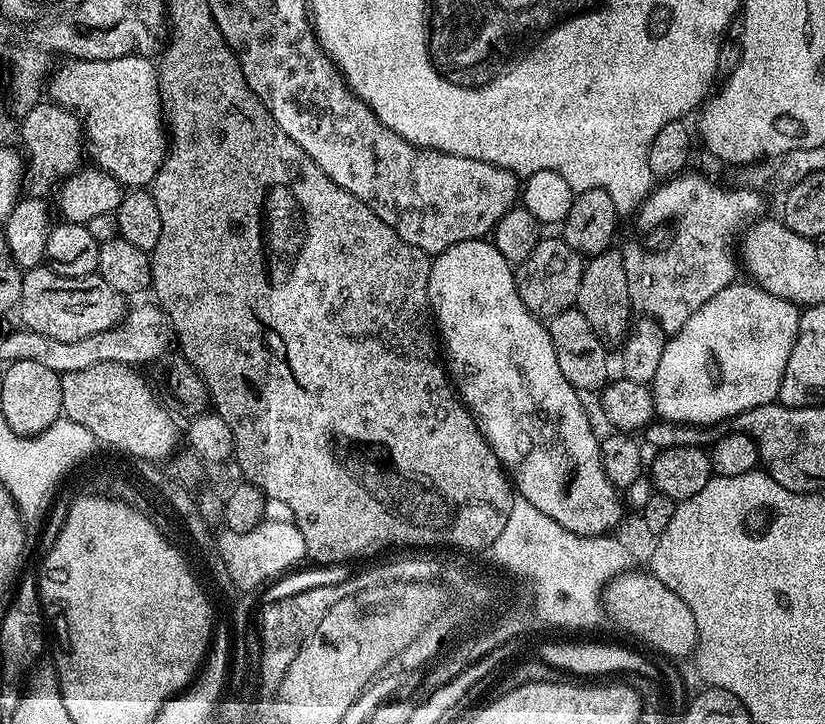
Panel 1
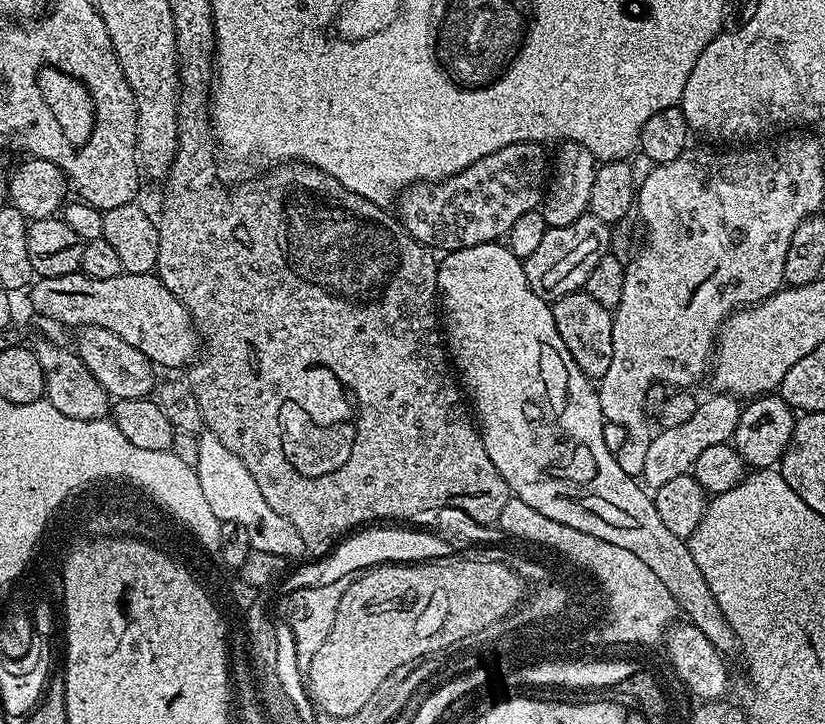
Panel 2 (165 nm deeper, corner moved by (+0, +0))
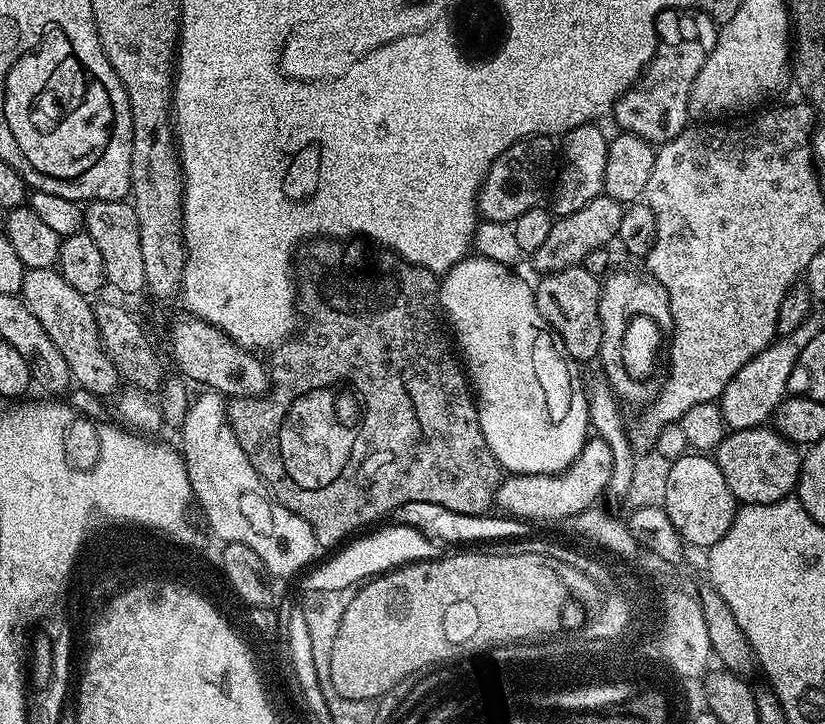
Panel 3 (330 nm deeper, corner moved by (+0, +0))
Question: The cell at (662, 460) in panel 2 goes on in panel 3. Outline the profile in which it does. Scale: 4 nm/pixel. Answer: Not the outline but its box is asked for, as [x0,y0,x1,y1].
[718,330,808,429]

